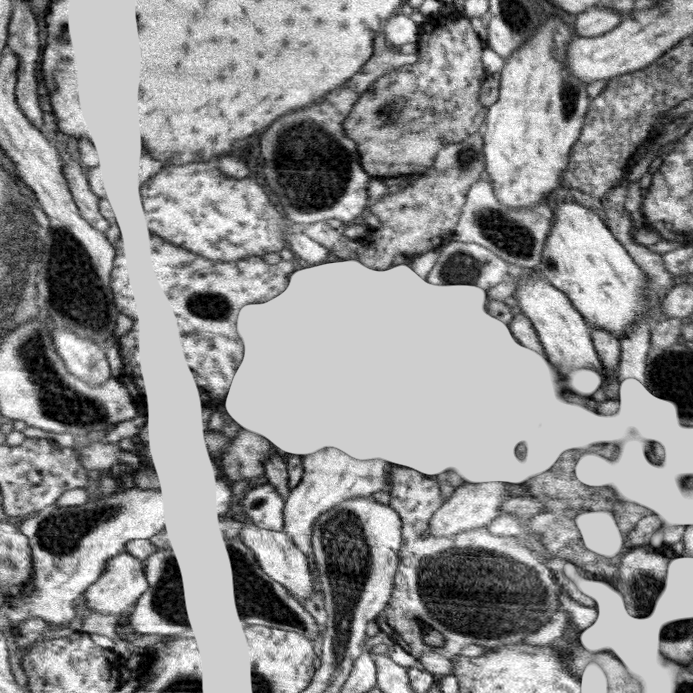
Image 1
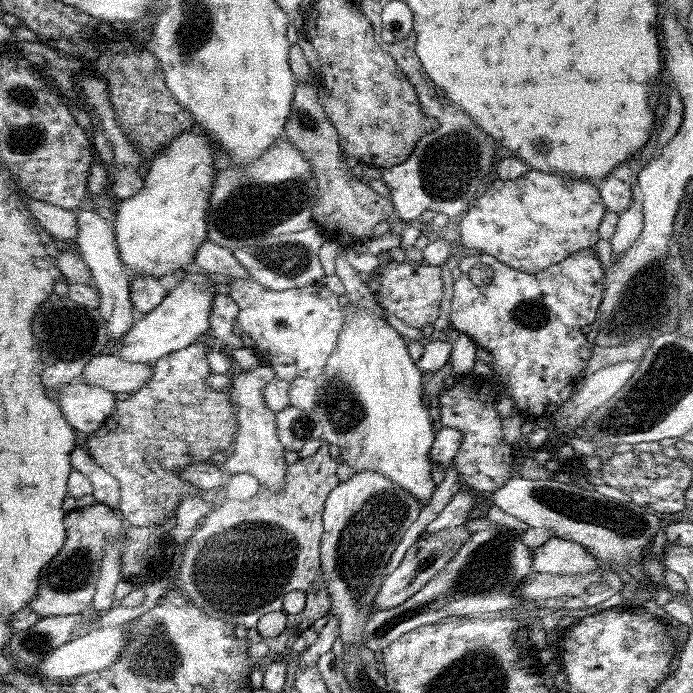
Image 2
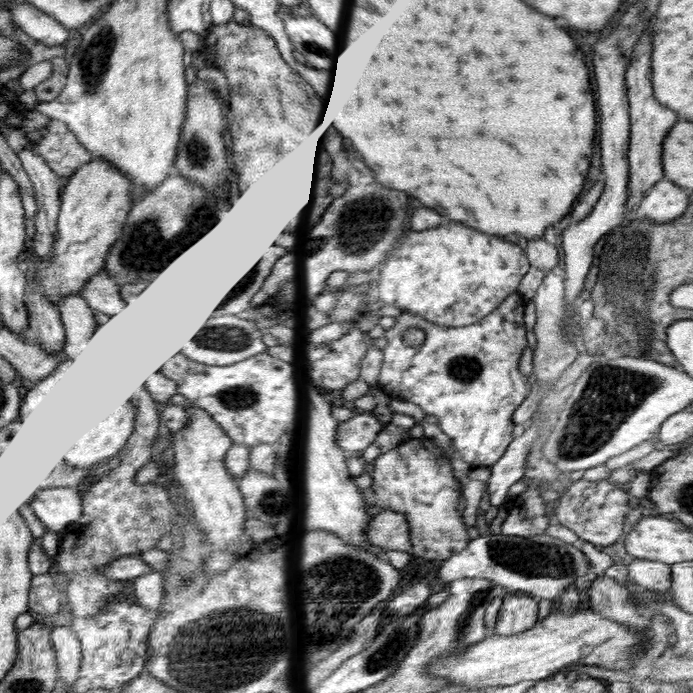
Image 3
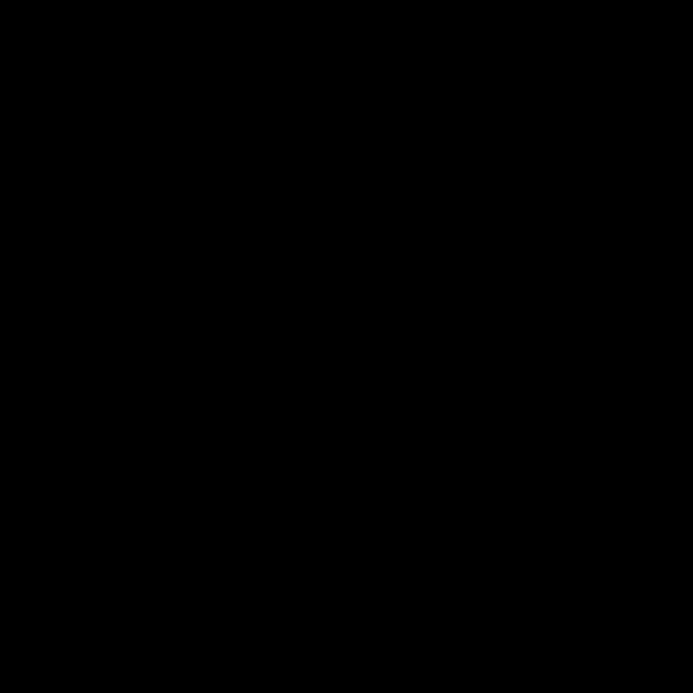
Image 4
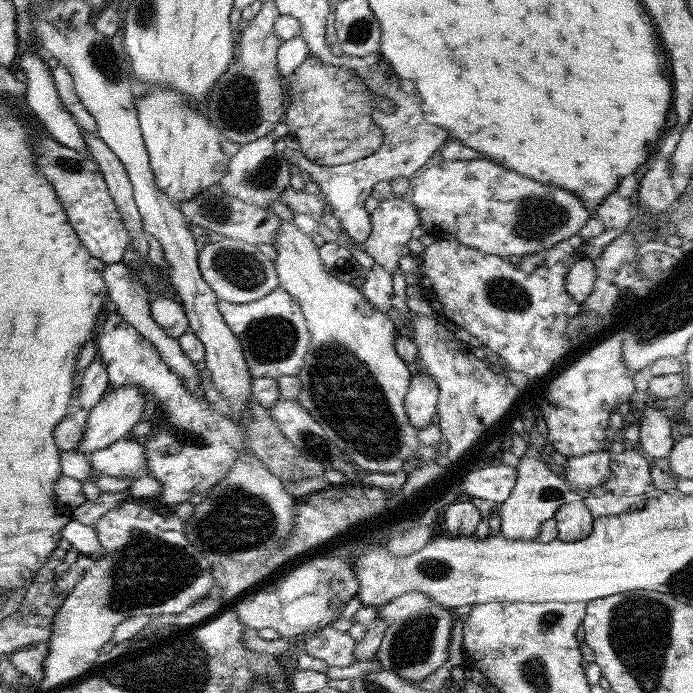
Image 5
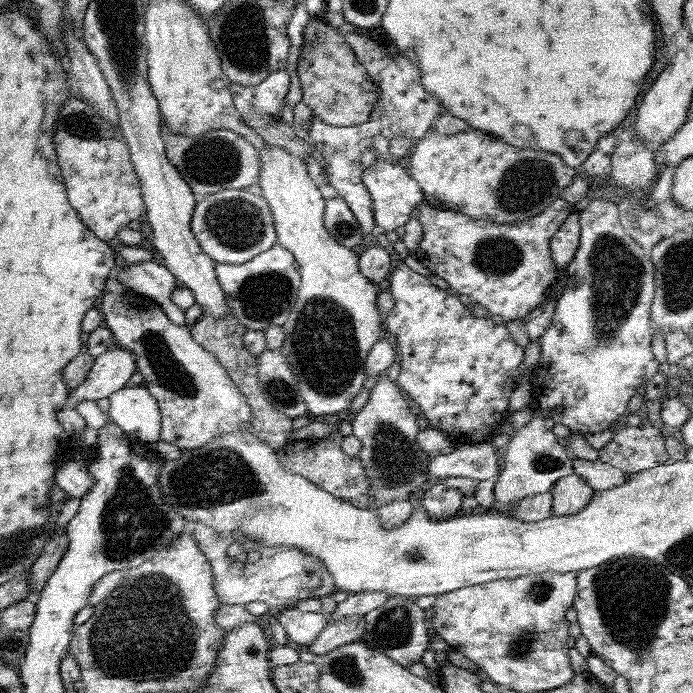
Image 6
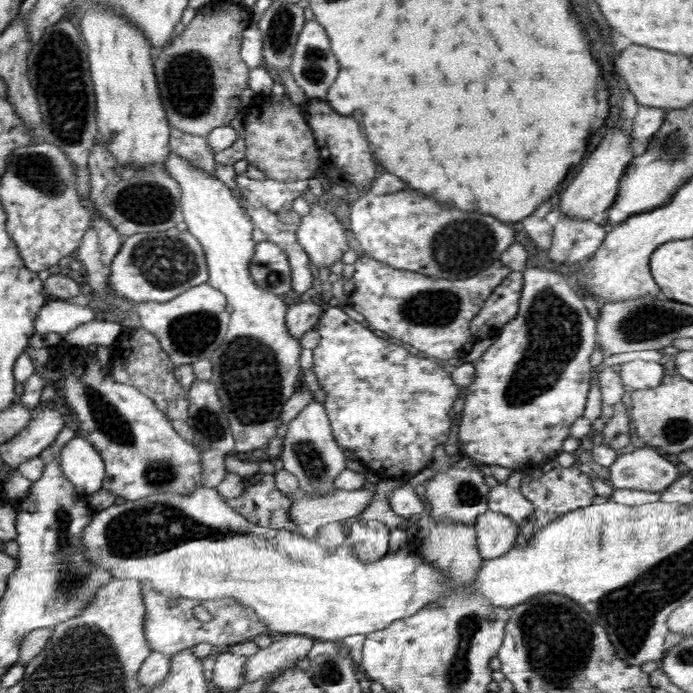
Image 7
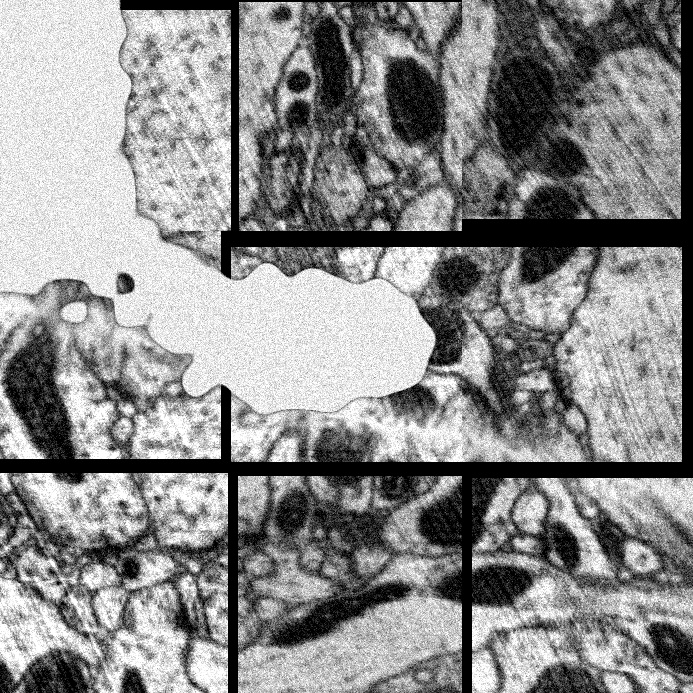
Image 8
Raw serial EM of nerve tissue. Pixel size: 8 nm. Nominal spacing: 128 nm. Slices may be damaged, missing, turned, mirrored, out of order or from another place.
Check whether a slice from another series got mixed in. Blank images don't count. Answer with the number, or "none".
none

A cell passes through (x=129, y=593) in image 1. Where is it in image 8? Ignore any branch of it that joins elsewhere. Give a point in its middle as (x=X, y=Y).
(x=109, y=606)

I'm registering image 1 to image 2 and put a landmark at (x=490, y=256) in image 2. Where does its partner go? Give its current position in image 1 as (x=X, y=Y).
(x=261, y=257)

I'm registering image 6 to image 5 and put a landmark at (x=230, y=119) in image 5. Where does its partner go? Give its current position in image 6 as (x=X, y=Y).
(x=233, y=64)

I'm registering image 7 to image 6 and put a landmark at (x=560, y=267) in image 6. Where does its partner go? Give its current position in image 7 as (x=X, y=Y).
(x=499, y=316)

